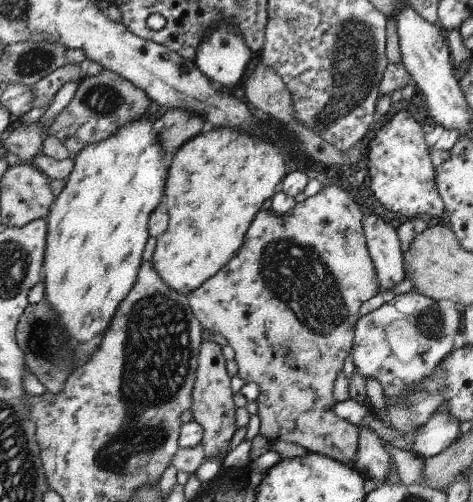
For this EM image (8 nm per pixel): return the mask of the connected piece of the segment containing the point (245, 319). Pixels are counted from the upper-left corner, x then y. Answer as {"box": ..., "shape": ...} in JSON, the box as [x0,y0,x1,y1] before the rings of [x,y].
{"box":[187,185,380,465],"shape":[[[335,185],[324,187],[318,194],[295,204],[292,210],[284,216],[280,216],[272,208],[268,210],[260,209],[250,223],[243,246],[236,251],[236,254],[231,258],[231,262],[226,267],[222,267],[214,276],[211,276],[202,286],[187,294],[191,307],[194,309],[195,315],[202,321],[205,330],[213,334],[222,334],[235,350],[234,360],[238,365],[237,375],[246,383],[252,381],[258,384],[260,394],[256,402],[258,404],[257,415],[260,418],[259,433],[271,443],[279,440],[295,442],[300,446],[304,446],[310,453],[328,455],[330,458],[347,465],[352,465],[355,460],[359,445],[359,426],[353,425],[334,413],[337,400],[333,388],[336,377],[342,371],[344,360],[352,350],[355,326],[360,318],[359,308],[364,302],[380,292],[376,269],[367,249],[363,233],[363,216],[353,196],[348,191]]]}

